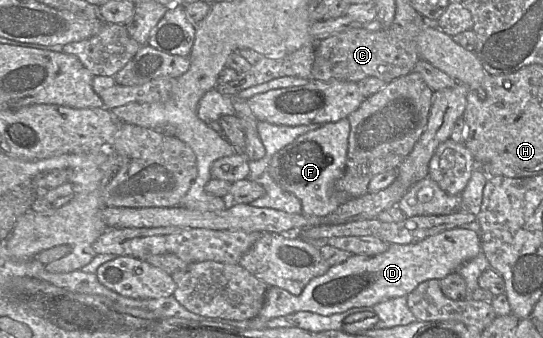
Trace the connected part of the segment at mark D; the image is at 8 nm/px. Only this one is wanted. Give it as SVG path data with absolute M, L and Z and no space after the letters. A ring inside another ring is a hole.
M453 228L416 243L391 243L385 252L377 255L353 254L343 263L331 266L325 274L311 279L299 295L279 287L269 287L264 305L256 318L268 321L299 311L331 315L353 307L373 307L391 298L407 296L423 281L441 280L457 272L459 267L480 253L481 240L476 232Z

